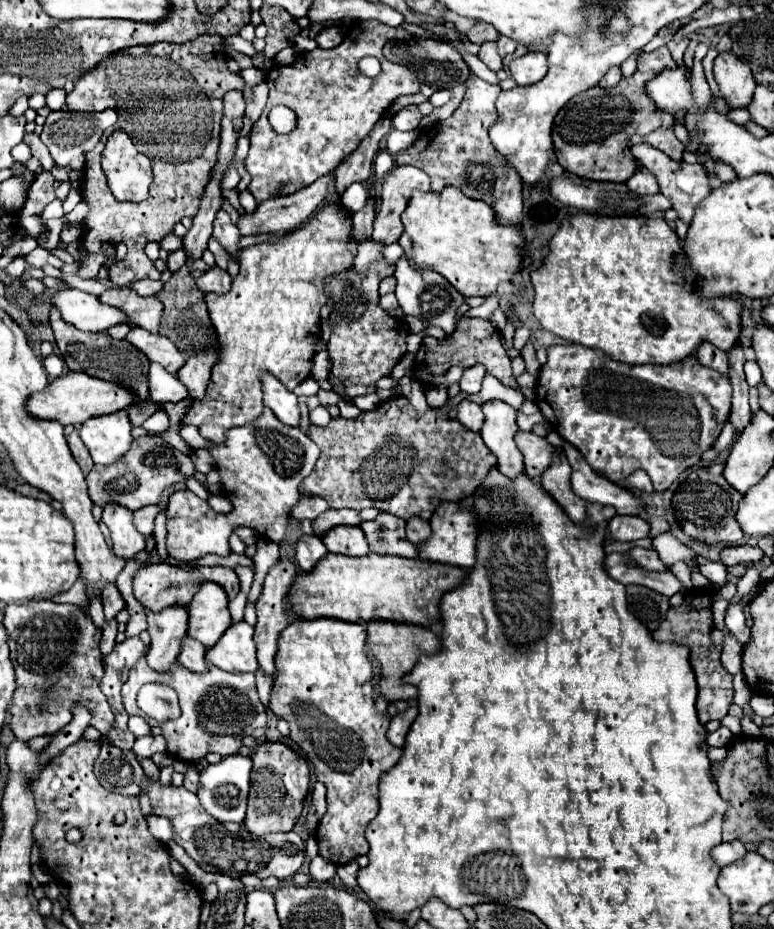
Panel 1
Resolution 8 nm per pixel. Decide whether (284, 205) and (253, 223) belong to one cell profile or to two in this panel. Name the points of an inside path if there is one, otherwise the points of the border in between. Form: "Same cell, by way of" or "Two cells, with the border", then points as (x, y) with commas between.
Same cell, by way of (282, 202)

